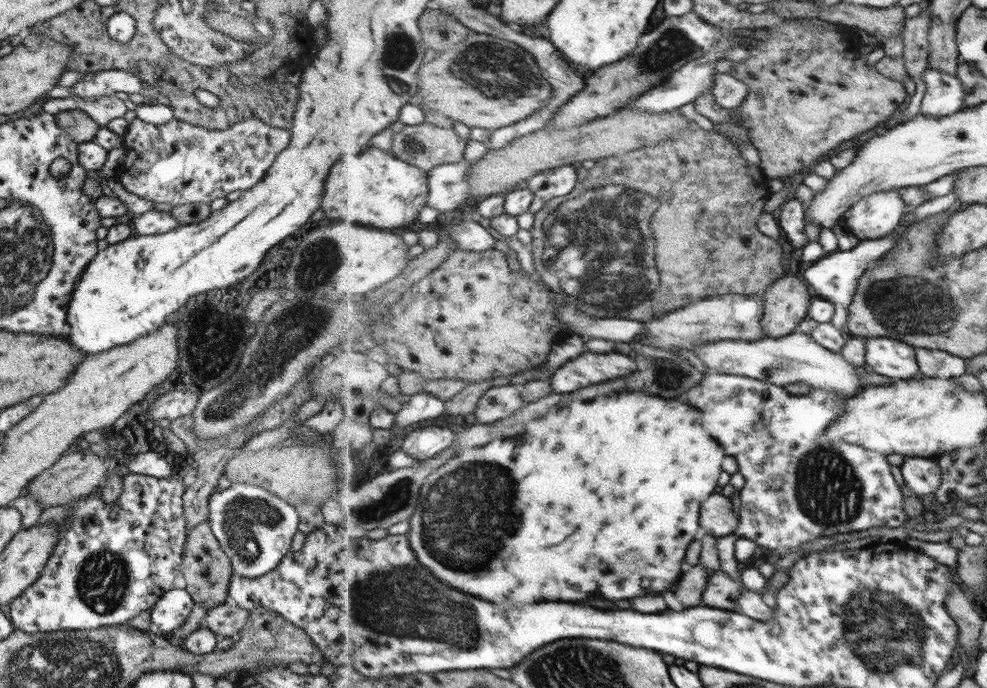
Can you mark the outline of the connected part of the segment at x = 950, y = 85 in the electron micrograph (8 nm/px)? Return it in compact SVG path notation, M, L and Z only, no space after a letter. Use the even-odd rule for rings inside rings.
M928 68L923 80L927 87L921 103L921 113L931 115L931 118L943 118L964 108L968 94L958 75Z

